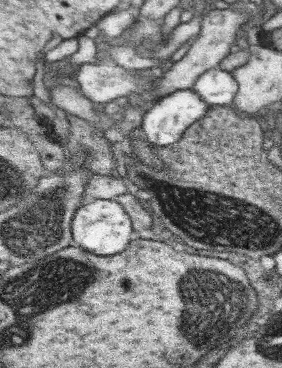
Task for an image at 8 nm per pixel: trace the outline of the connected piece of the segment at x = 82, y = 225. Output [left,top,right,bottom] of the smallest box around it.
[72,200,134,256]

